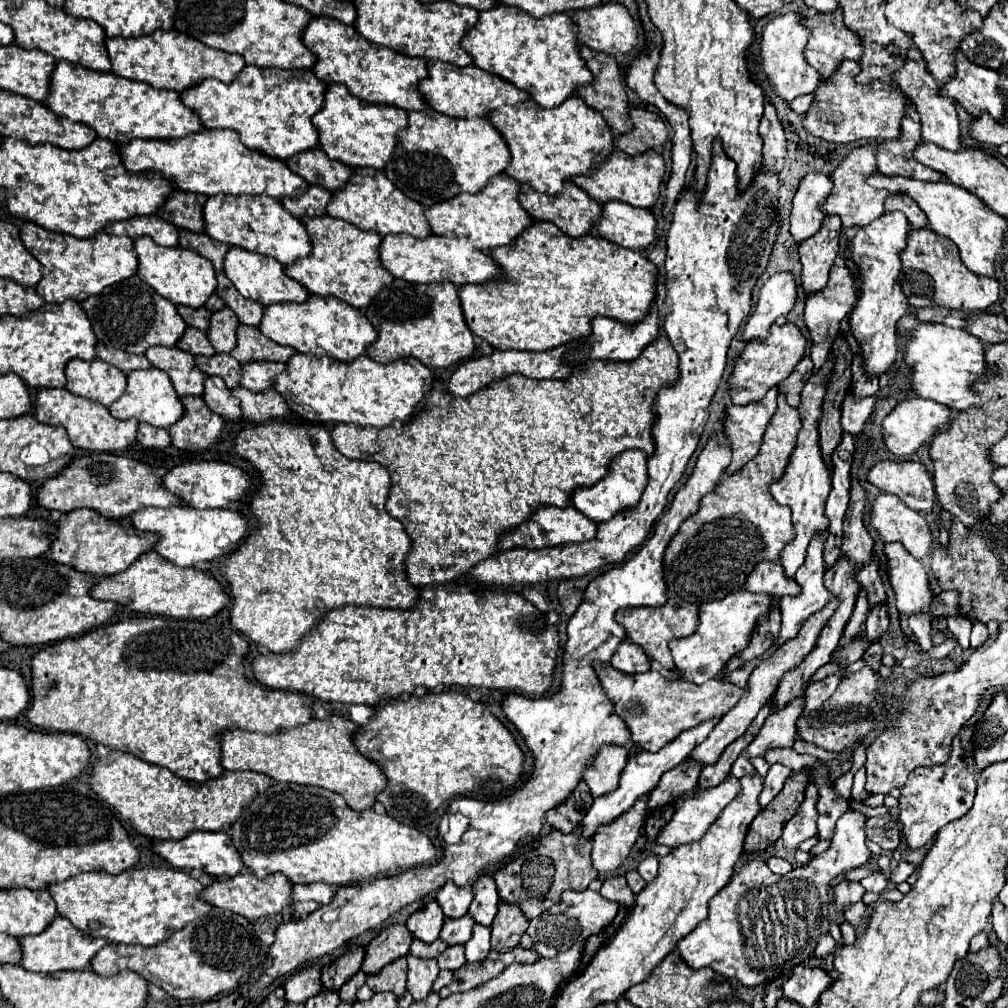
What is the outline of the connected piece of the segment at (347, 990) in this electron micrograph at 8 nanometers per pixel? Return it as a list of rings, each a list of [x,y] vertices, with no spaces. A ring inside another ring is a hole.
[[[358,971],[356,977],[350,977],[350,979],[342,985],[342,989],[338,991],[340,999],[342,999],[344,1003],[354,1003],[354,1001],[356,1001],[356,991],[358,991],[358,987],[362,987],[364,983],[366,983],[366,973],[364,973],[364,971]]]

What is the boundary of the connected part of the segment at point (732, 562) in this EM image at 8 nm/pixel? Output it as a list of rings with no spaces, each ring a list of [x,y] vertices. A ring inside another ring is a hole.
[[[780,393],[776,413],[766,427],[758,455],[734,475],[722,475],[714,491],[702,497],[698,511],[680,525],[668,543],[662,567],[670,593],[696,605],[724,599],[728,593],[744,587],[746,575],[756,561],[778,561],[780,549],[792,541],[792,519],[790,509],[780,507],[772,499],[768,485],[782,477],[784,461],[788,461],[796,445],[798,431],[798,411]]]

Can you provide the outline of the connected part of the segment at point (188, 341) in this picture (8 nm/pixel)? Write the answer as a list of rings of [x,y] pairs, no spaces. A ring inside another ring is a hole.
[[[188,327],[184,331],[184,335],[178,339],[176,347],[180,347],[186,353],[192,353],[192,355],[206,355],[206,357],[210,357],[212,353],[216,353],[212,349],[212,345],[208,343],[206,333],[198,331],[198,329],[192,329],[192,327]]]

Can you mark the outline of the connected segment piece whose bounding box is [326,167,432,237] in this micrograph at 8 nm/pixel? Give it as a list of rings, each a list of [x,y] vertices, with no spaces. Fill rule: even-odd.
[[[356,167],[352,169],[352,181],[340,191],[334,191],[332,201],[328,203],[326,209],[328,215],[344,219],[364,231],[376,231],[378,235],[390,235],[390,233],[410,233],[416,237],[426,237],[432,235],[428,229],[428,221],[424,217],[424,209],[408,199],[400,189],[396,189],[382,171],[372,169],[372,167]]]

